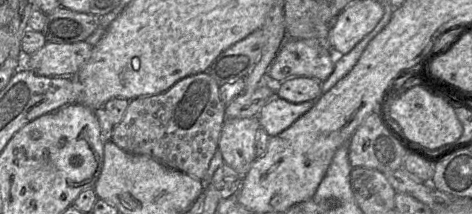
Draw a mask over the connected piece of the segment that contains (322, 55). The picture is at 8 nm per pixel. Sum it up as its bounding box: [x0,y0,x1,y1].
[268,36,335,85]

